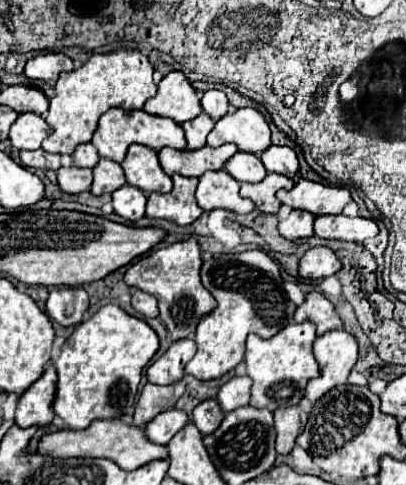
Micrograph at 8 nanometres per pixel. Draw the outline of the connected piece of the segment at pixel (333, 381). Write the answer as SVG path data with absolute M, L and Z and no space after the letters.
M344 329L326 331L314 341L314 355L320 363L320 375L310 379L306 387L306 399L318 401L326 391L346 383L350 369L358 359L358 341Z

